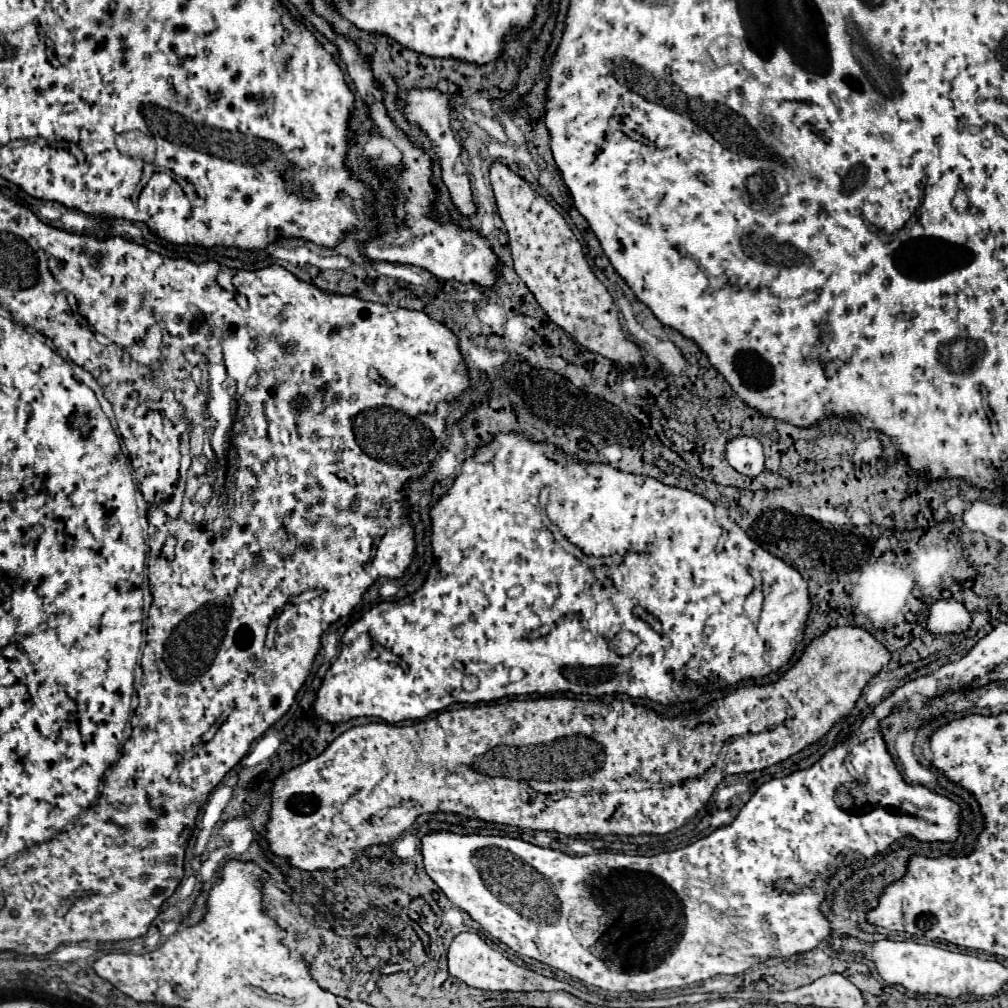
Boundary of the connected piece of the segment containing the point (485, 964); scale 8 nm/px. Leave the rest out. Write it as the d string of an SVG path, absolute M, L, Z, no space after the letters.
M460 933L450 949L448 949L448 967L450 967L450 975L464 981L470 987L476 989L484 989L484 991L568 991L572 995L576 995L578 999L592 1003L592 1005L606 1005L612 1007L612 1001L604 1001L592 993L584 993L568 983L556 981L556 979L548 979L544 975L538 975L526 967L520 967L516 963L512 963L510 959L506 959L500 951L494 951L484 939L480 939L476 933Z

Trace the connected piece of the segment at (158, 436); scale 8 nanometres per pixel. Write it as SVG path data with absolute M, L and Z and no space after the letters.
M148 411L144 417L128 419L128 426L118 422L118 432L124 445L130 451L130 461L136 471L136 479L140 485L140 493L148 505L170 501L176 485L178 485L178 469L180 469L180 439L174 437L174 425L160 411Z

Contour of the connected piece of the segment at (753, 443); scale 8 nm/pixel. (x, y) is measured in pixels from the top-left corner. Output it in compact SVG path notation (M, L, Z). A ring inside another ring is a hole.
M736 437L726 445L728 463L746 477L756 477L764 471L762 443L756 437Z

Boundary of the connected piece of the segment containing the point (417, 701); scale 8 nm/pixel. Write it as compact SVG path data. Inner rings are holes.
M518 431L498 433L488 445L478 447L478 451L472 457L464 459L462 471L456 475L450 489L430 507L430 521L432 521L430 539L432 539L434 563L432 563L432 567L426 575L424 585L416 593L404 597L404 601L398 601L398 603L382 601L382 603L378 603L376 607L366 611L358 621L354 621L346 629L346 633L340 639L342 641L340 655L330 665L330 669L326 671L324 681L322 681L322 685L316 693L316 699L314 699L314 715L318 719L322 719L326 723L344 723L344 721L350 721L354 717L378 717L386 723L400 723L400 721L424 719L430 713L442 711L444 705L448 707L452 703L478 703L478 701L490 703L490 701L498 701L502 697L512 697L512 695L532 695L532 693L548 695L548 693L558 693L558 691L572 691L576 695L594 695L594 697L622 693L622 695L628 695L632 699L650 699L650 701L656 701L656 703L662 703L662 705L678 705L680 699L678 699L678 695L672 687L676 669L682 669L686 673L684 685L688 687L688 701L694 701L698 697L698 691L690 689L690 685L694 685L694 687L704 685L704 683L712 685L718 679L726 681L726 685L736 685L744 679L760 679L764 675L770 675L770 673L782 669L790 661L796 647L802 643L806 621L810 617L810 607L812 607L810 605L810 591L808 591L808 585L802 579L802 575L792 565L784 563L782 559L770 555L760 545L756 545L746 535L746 531L742 531L732 519L716 517L714 503L710 503L702 495L698 495L694 491L664 485L664 483L660 483L652 477L622 473L622 471L618 471L618 469L614 469L612 465L606 465L606 463L578 461L576 457L566 455L556 445L552 445L548 441L532 443L524 433L518 433ZM544 489L548 491L546 513L544 513L544 507L540 505L540 495L542 495ZM726 523L728 523L728 539L724 543L724 551L716 551L716 543L718 543L722 531L726 529ZM557 529L566 541L576 545L582 553L586 553L590 557L626 555L626 559L620 565L612 565L612 567L600 565L596 569L590 569L588 565L578 561L574 555L570 555L558 543L558 539L554 535ZM750 565L758 567L762 571L762 575L770 575L770 581L764 579L764 607L762 607L762 613L760 613L756 623L746 617L744 607L742 607L744 599L752 593L752 575L748 571ZM608 577L612 577L612 581L614 581L612 585L606 583ZM634 605L644 605L644 609L660 621L662 629L656 631L646 621L634 617L632 615ZM621 631L632 631L631 633L640 637L640 645L625 657L616 654L609 647L609 641ZM456 661L464 661L464 671L458 671L454 667ZM512 665L524 665L526 677L522 681L516 681L516 683L508 681L508 669ZM466 675L480 677L480 685L474 691L464 691L462 681L464 681Z

